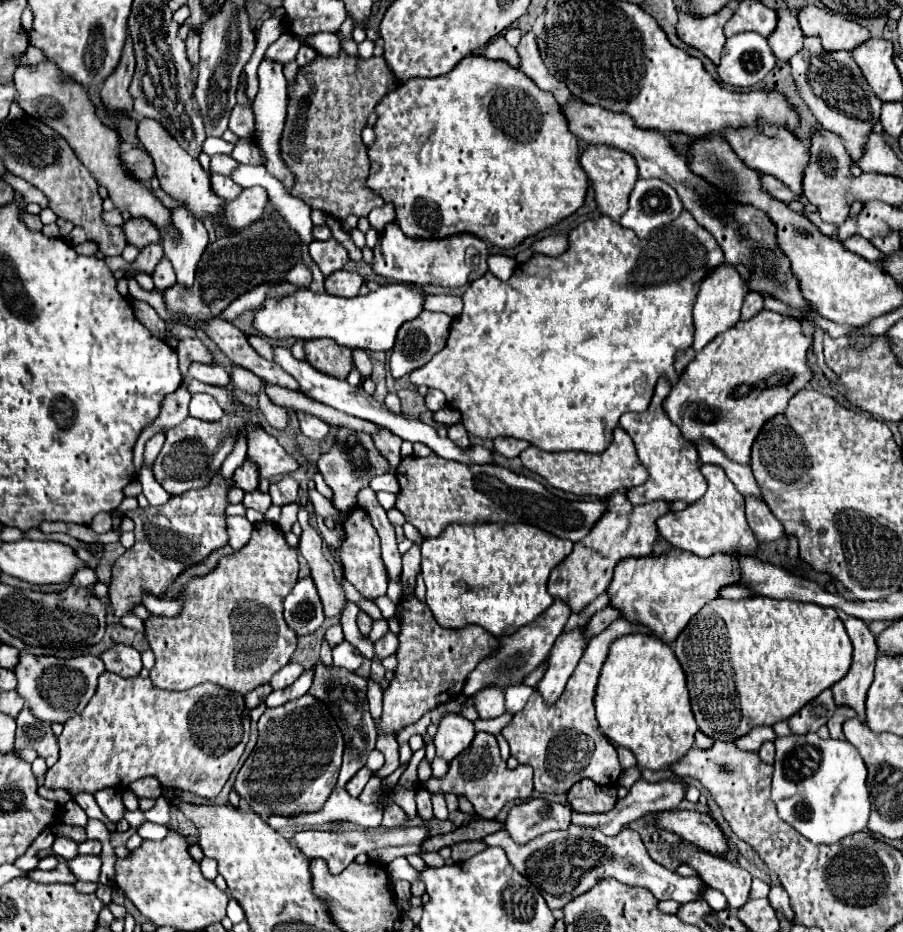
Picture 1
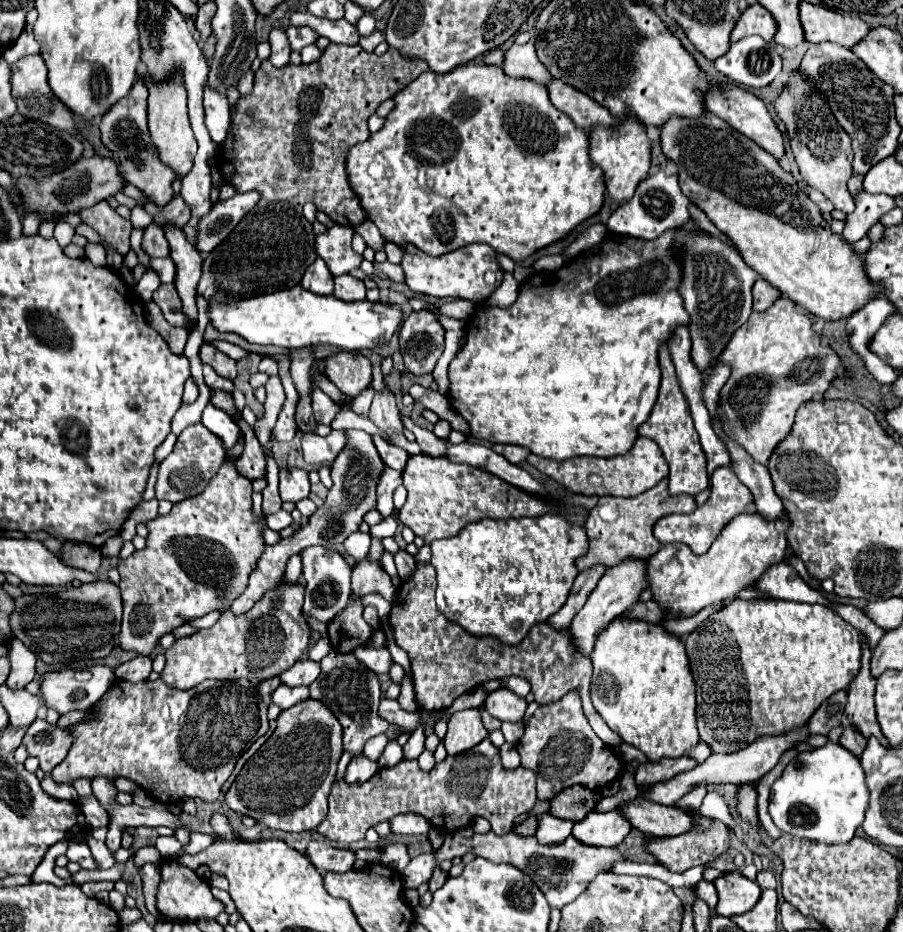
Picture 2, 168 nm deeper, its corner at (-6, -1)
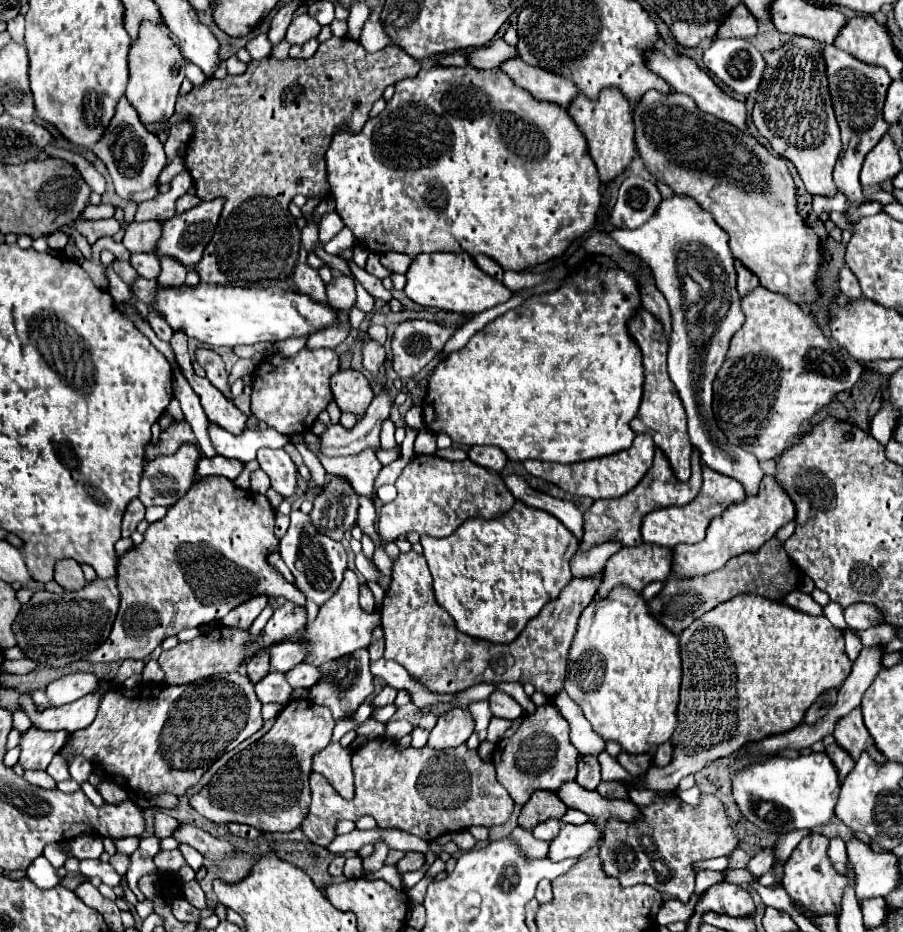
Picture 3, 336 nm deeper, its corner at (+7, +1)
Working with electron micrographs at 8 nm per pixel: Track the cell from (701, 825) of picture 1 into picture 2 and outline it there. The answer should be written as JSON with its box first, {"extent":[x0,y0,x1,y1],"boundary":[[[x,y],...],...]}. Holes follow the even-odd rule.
{"extent":[622,797,694,837],"boundary":[[[636,797],[634,801],[626,803],[622,807],[622,813],[630,819],[632,827],[640,829],[646,835],[652,837],[676,837],[692,829],[694,819],[690,813],[678,809],[678,807],[668,807],[668,805],[658,805],[652,801],[646,801],[642,797]]]}

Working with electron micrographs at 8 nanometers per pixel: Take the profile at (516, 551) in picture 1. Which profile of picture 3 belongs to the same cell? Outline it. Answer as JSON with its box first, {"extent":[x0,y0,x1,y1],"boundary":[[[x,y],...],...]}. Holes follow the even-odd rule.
{"extent":[421,501,579,643],"boundary":[[[515,501],[509,511],[493,519],[467,519],[449,537],[435,539],[425,535],[421,537],[421,545],[423,557],[427,559],[429,571],[433,575],[437,603],[449,611],[461,633],[491,643],[515,641],[525,629],[527,621],[537,617],[551,599],[557,599],[561,589],[573,579],[569,561],[579,549],[579,541],[573,537],[573,533],[569,533],[565,525],[561,525],[559,519],[541,509],[531,509],[521,501]]]}

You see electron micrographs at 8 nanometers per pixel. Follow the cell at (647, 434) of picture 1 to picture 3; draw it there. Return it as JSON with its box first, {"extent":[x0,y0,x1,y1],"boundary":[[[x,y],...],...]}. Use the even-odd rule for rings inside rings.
{"extent":[627,309,691,481],"boundary":[[[641,309],[629,319],[627,327],[631,327],[631,337],[641,349],[643,357],[643,371],[645,371],[645,383],[643,383],[643,397],[637,415],[631,421],[631,429],[635,433],[647,433],[653,437],[655,445],[661,447],[661,451],[667,455],[675,475],[679,481],[687,481],[691,475],[689,459],[691,459],[691,443],[687,435],[687,419],[683,403],[677,395],[677,389],[673,387],[669,375],[667,375],[667,337],[661,327],[661,321],[653,319],[649,311]]]}

